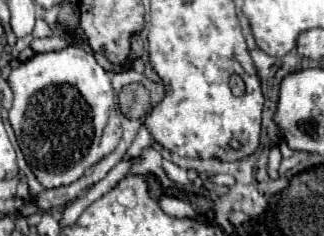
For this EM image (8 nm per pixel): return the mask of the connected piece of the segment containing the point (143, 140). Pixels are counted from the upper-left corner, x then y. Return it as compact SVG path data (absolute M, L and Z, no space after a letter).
M141 126L141 128L139 128L139 134L137 134L137 138L133 140L131 148L127 150L127 156L139 156L141 148L147 148L147 146L151 146L151 144L153 144L153 138L149 136L147 128L145 128L145 126Z

